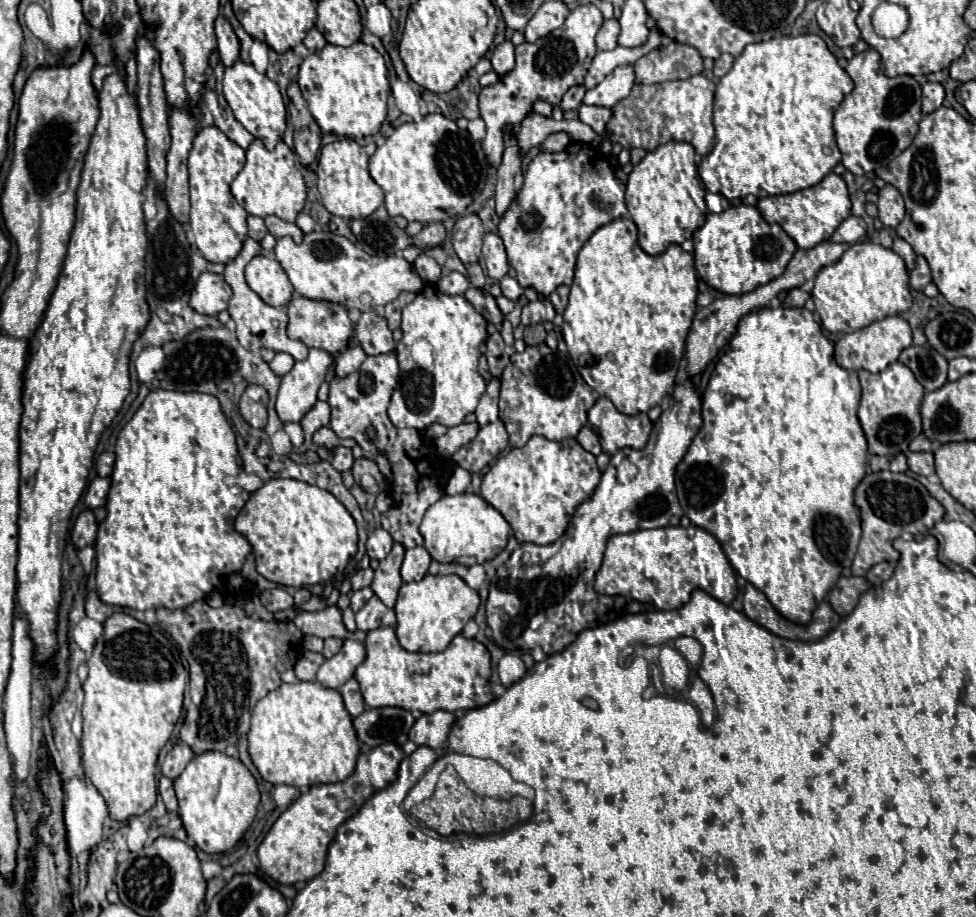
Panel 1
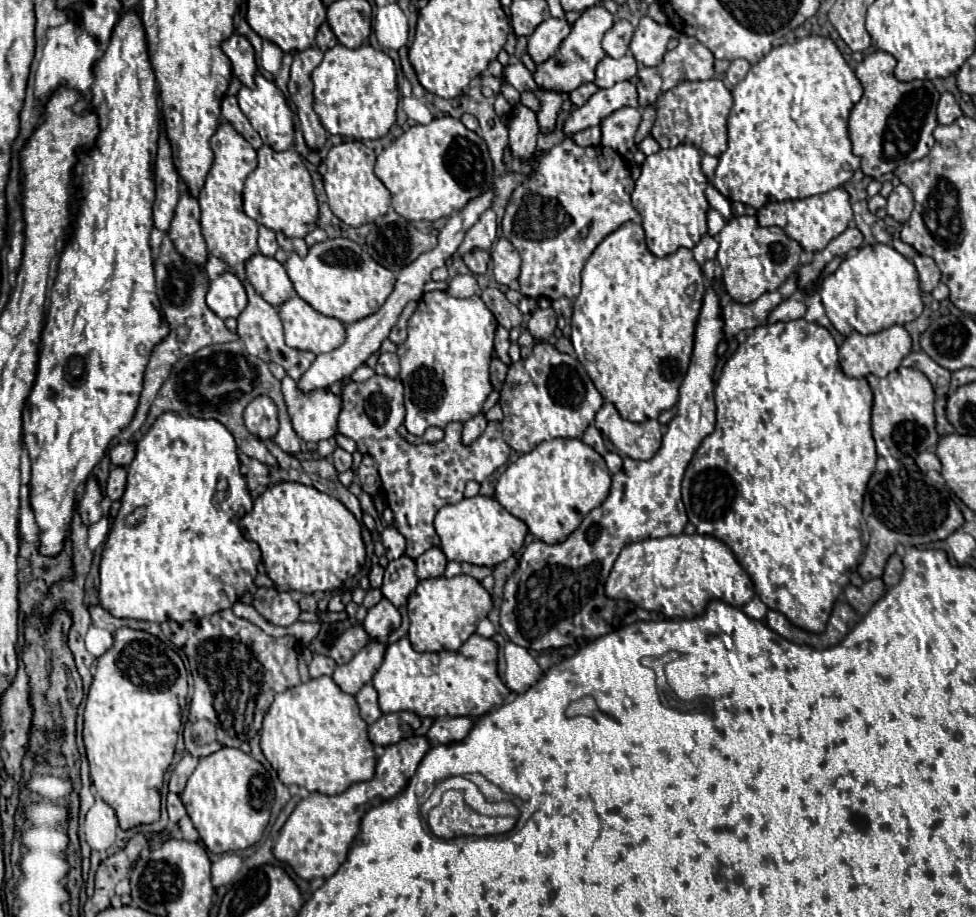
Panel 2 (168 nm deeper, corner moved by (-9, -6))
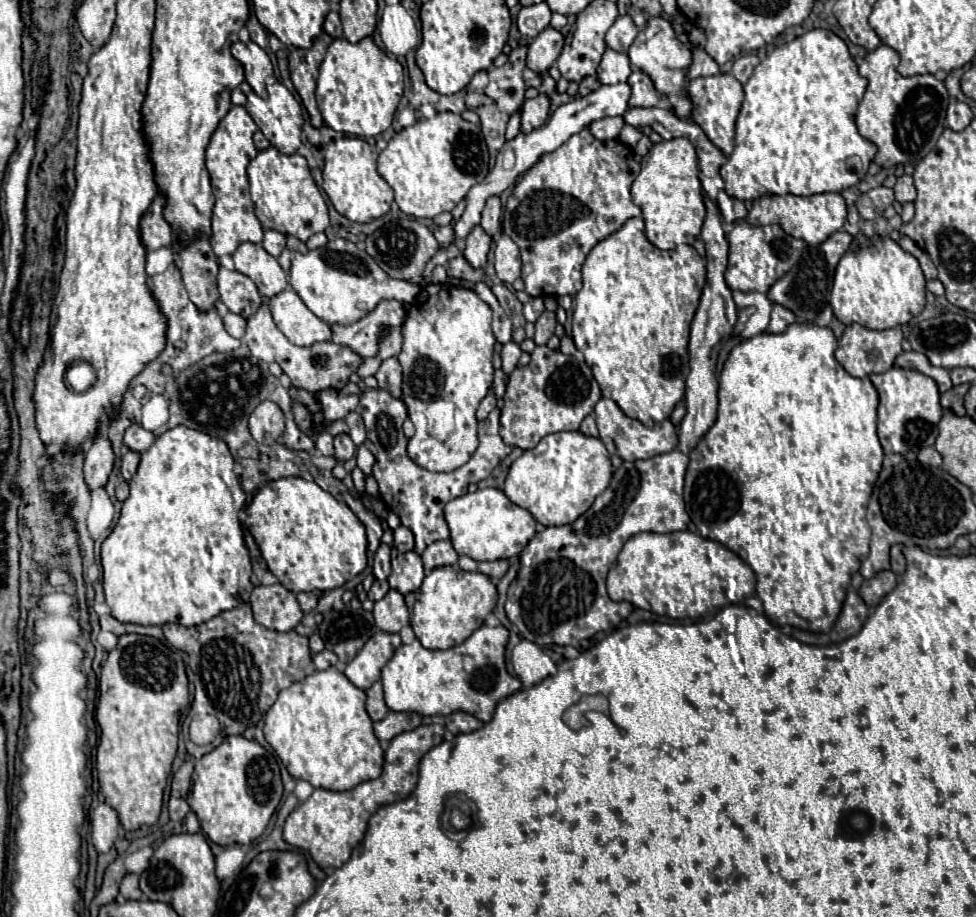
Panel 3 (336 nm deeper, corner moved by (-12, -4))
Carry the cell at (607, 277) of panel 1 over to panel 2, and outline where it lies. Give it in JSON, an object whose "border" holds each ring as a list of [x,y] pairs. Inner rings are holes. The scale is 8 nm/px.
{"border":[[[625,222],[593,250],[581,270],[581,292],[572,303],[570,340],[595,388],[605,400],[615,404],[621,418],[629,422],[645,422],[649,418],[659,418],[661,412],[671,410],[677,404],[679,386],[693,352],[695,320],[701,310],[703,294],[705,278],[693,252],[679,248],[663,258],[651,254],[641,224]]]}

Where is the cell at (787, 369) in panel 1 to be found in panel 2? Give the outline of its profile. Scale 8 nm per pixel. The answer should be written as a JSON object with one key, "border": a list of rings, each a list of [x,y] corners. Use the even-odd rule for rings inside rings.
{"border":[[[791,320],[791,322],[777,322],[777,324],[759,326],[759,328],[753,330],[751,336],[745,338],[743,344],[739,344],[737,352],[727,360],[727,364],[723,366],[723,372],[721,372],[721,376],[719,376],[719,380],[717,380],[717,384],[715,384],[714,401],[715,404],[717,404],[717,426],[715,426],[715,430],[701,442],[701,446],[697,448],[693,460],[691,460],[689,466],[687,466],[685,478],[683,478],[683,504],[685,504],[685,508],[687,508],[689,522],[697,528],[697,534],[709,534],[709,536],[713,536],[713,538],[725,542],[725,544],[731,548],[731,552],[735,554],[737,562],[739,562],[739,564],[747,570],[747,574],[751,576],[757,596],[761,598],[761,602],[763,602],[765,606],[769,606],[769,610],[781,612],[791,624],[795,624],[795,626],[799,626],[799,628],[803,628],[803,630],[807,630],[807,632],[819,634],[819,632],[825,630],[825,624],[827,624],[827,620],[829,620],[829,614],[831,614],[831,610],[833,610],[833,604],[837,602],[837,596],[843,592],[843,588],[849,584],[849,574],[851,574],[853,566],[857,566],[857,560],[863,556],[863,550],[865,550],[867,540],[869,540],[869,530],[867,530],[867,524],[865,524],[865,520],[863,520],[861,506],[863,506],[863,494],[865,494],[865,490],[867,490],[867,482],[869,482],[869,478],[871,478],[871,474],[873,474],[873,470],[875,470],[875,462],[877,462],[875,442],[873,442],[873,436],[871,436],[871,411],[873,406],[872,390],[865,378],[849,378],[841,372],[841,366],[839,366],[839,370],[837,370],[837,344],[835,344],[835,340],[833,340],[833,336],[829,334],[827,328],[817,326],[817,324],[813,324],[813,322],[807,322],[807,320]]]}

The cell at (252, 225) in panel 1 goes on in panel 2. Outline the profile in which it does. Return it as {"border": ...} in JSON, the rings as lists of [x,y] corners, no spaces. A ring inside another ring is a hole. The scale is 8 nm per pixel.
{"border":[[[261,226],[259,228],[259,252],[263,256],[275,256],[277,248],[279,246],[277,246],[277,240],[275,240],[275,232],[265,228],[265,226]]]}

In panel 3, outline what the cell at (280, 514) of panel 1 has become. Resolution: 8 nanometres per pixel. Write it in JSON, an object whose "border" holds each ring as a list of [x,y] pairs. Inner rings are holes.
{"border":[[[296,476],[268,482],[248,504],[244,526],[254,536],[268,570],[294,594],[341,587],[366,568],[364,524],[316,482]]]}

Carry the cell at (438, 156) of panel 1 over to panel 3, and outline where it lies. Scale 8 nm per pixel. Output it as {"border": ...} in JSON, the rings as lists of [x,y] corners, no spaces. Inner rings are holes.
{"border":[[[440,112],[430,120],[418,120],[414,126],[400,130],[378,156],[378,174],[392,186],[396,204],[404,214],[414,218],[434,218],[440,212],[452,212],[466,192],[480,184],[488,174],[488,148],[480,126],[462,120],[458,114]]]}

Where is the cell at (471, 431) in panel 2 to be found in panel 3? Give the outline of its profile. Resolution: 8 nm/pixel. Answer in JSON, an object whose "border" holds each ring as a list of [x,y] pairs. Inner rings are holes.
{"border":[[[490,392],[490,394],[480,402],[480,408],[478,408],[478,412],[476,412],[476,420],[482,422],[494,408],[496,408],[496,398],[494,398],[494,394]]]}

